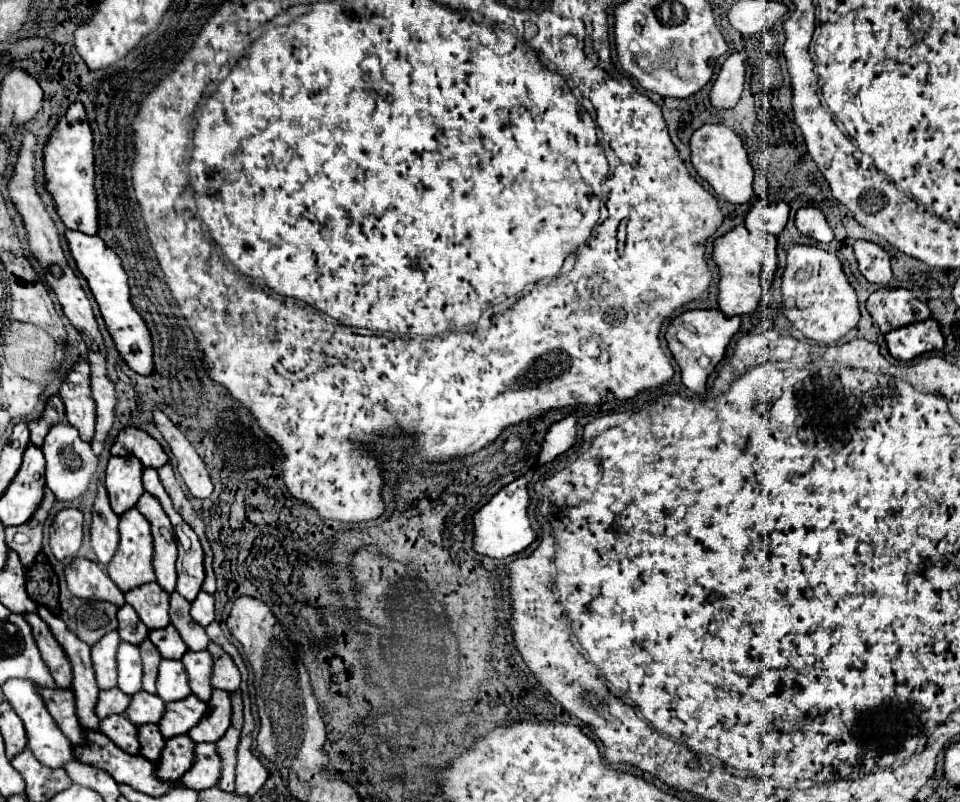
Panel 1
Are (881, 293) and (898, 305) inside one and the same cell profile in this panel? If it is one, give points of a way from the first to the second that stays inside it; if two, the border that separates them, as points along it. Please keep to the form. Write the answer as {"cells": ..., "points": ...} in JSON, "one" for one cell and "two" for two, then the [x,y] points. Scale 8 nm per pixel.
{"cells":"one","points":[[896,308]]}

